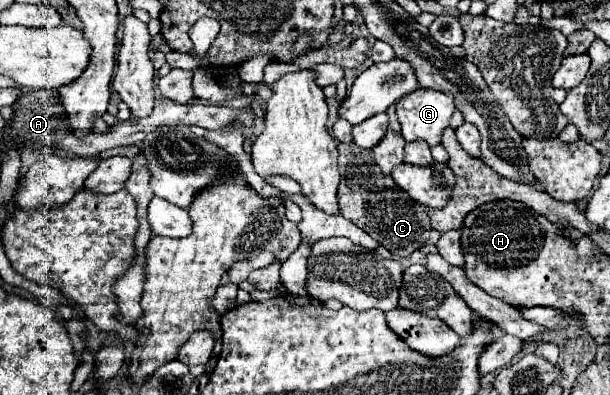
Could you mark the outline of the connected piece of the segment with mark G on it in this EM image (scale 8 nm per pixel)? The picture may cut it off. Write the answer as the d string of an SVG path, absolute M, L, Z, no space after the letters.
M417 88L413 94L399 98L395 110L407 142L423 140L429 146L435 146L441 142L441 134L449 126L455 104L439 90Z

